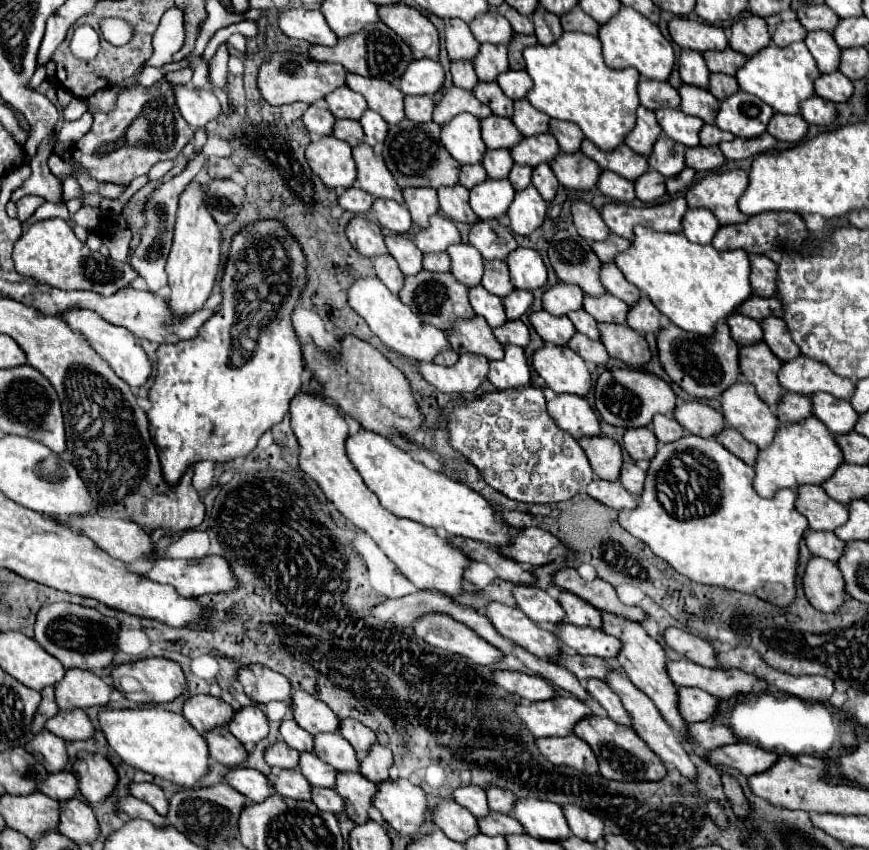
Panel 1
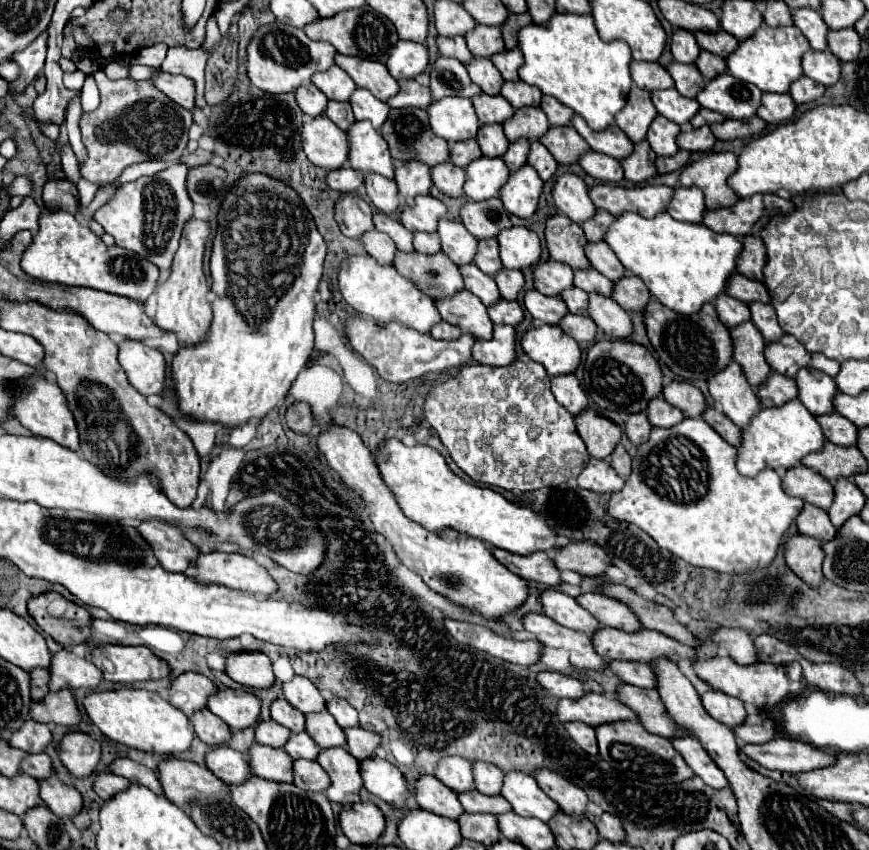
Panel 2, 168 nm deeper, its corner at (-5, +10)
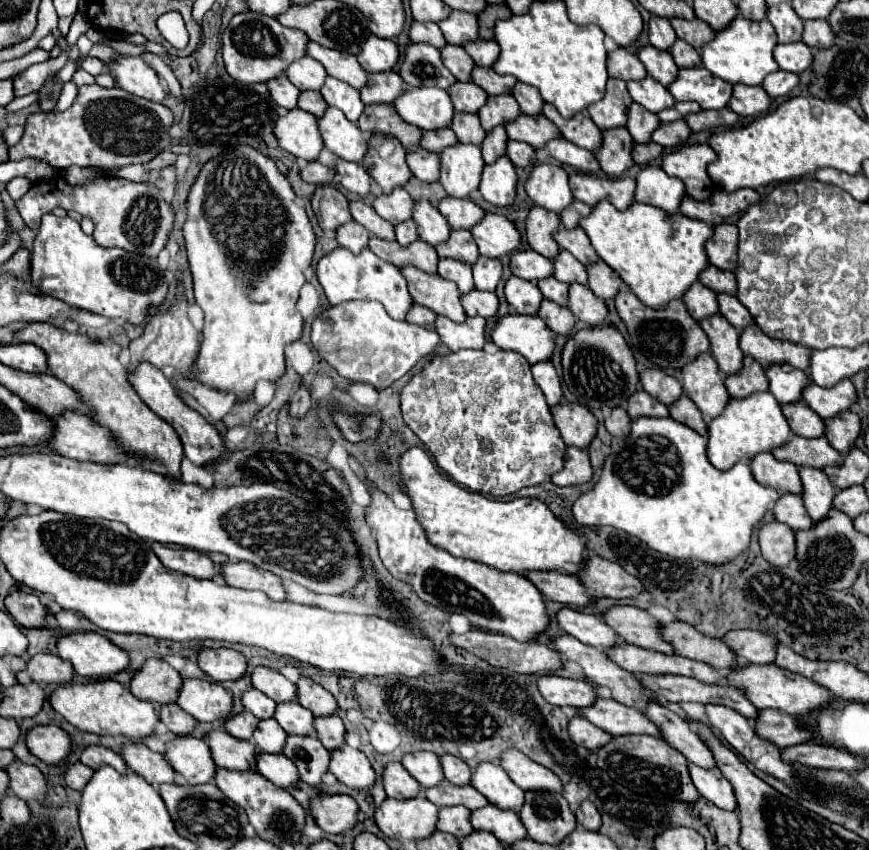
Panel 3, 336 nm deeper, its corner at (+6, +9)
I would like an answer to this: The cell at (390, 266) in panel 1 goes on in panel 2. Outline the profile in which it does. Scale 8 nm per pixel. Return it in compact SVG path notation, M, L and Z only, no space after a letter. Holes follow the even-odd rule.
M370 230L370 232L364 232L360 240L372 258L376 258L380 264L392 264L396 254L396 244L390 240L390 236L378 230Z

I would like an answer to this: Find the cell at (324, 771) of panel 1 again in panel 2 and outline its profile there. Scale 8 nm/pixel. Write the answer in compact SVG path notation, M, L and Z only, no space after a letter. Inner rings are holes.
M298 732L298 734L290 734L290 740L284 744L284 750L294 758L306 758L306 760L316 760L318 756L318 746L316 742L306 734L306 732Z

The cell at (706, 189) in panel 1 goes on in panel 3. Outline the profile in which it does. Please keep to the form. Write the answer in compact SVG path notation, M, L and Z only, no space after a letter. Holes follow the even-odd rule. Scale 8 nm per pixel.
M685 145L663 157L663 171L685 183L687 195L695 201L707 201L713 195L713 183L707 175L707 165L717 159L709 145Z

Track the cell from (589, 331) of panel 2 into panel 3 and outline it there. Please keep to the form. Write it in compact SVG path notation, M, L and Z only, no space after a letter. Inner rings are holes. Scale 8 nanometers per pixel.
M543 301L539 313L537 313L551 331L559 333L559 335L571 335L571 331L575 329L575 317L567 307L559 307L553 301Z

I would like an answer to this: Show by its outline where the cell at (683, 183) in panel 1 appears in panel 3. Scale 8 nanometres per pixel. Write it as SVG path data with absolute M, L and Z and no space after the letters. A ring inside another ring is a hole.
M635 143L633 159L635 159L635 163L639 163L639 165L649 165L649 163L651 163L653 159L657 159L661 153L663 153L663 147L657 145L657 143L647 143L647 145Z

